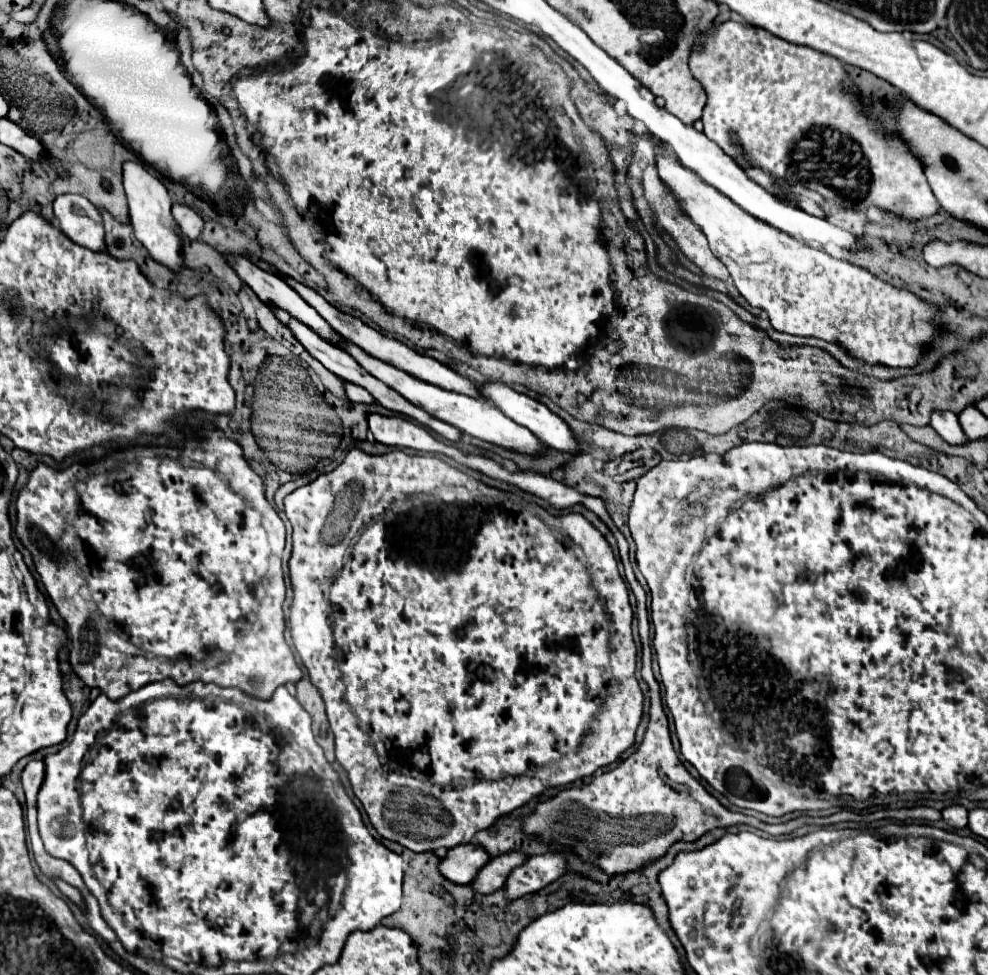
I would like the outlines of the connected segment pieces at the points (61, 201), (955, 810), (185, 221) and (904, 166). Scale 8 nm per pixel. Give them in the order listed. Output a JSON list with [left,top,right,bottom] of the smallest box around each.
[[54,195,106,251],[942,805,968,829],[172,203,204,241],[688,19,940,221]]

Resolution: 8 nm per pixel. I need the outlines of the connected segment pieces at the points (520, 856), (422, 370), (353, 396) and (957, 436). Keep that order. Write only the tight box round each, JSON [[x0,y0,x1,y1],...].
[[470,853,528,895],[284,277,480,397],[344,383,376,405],[930,411,968,445]]

